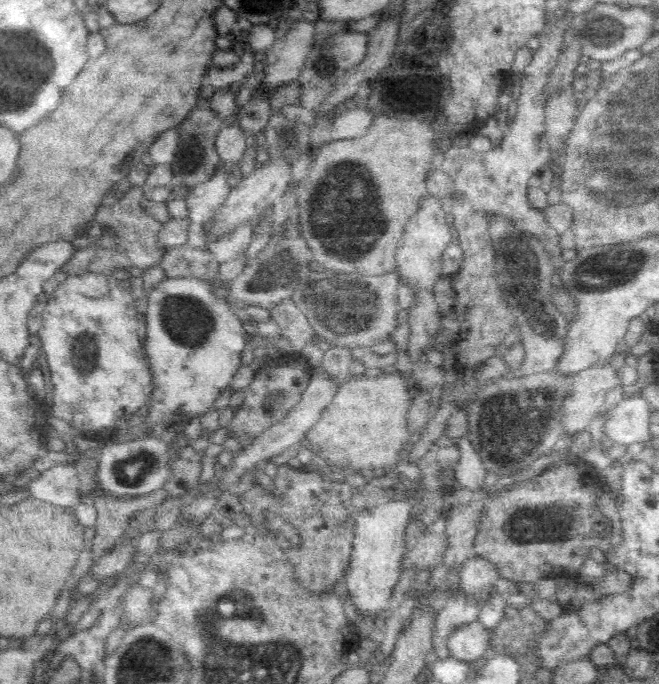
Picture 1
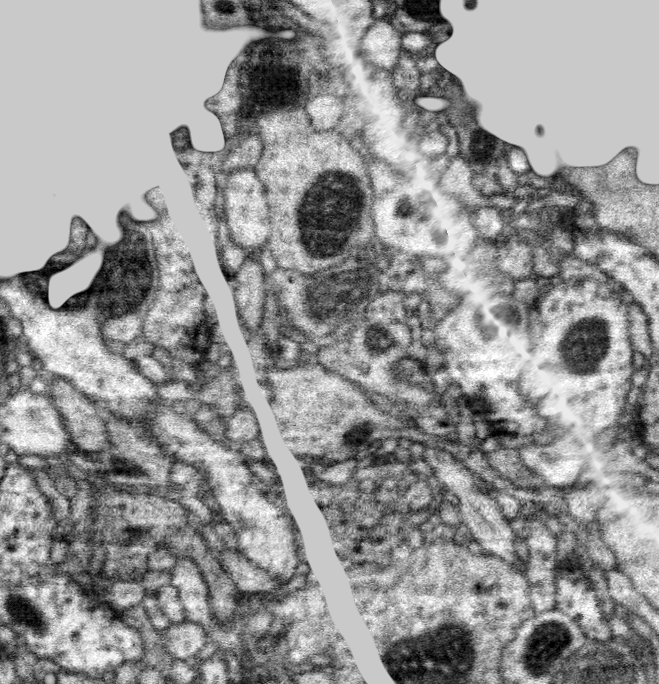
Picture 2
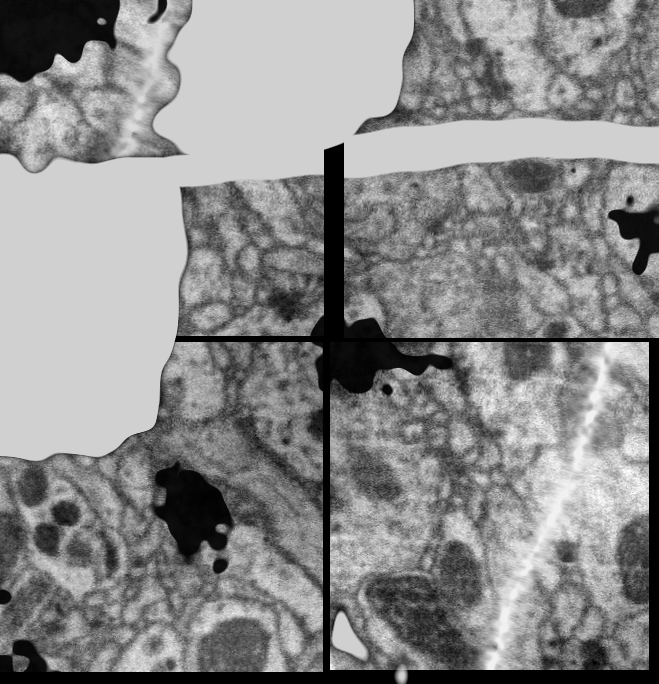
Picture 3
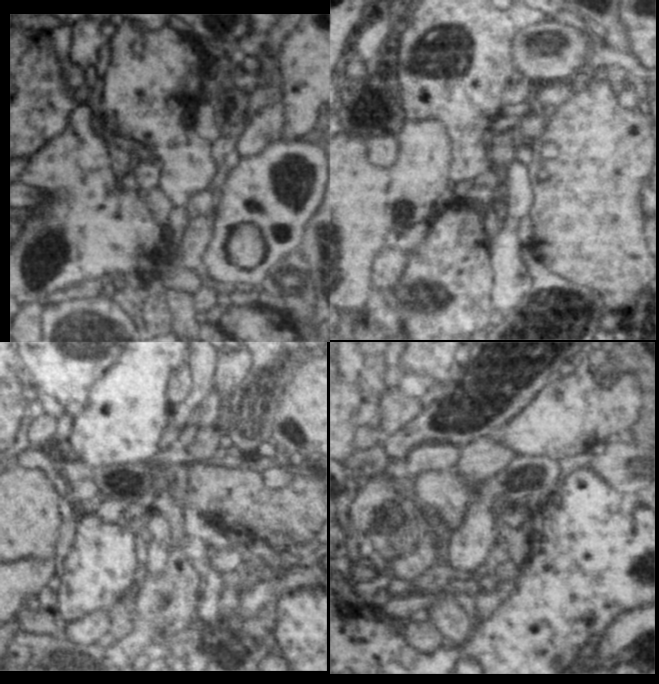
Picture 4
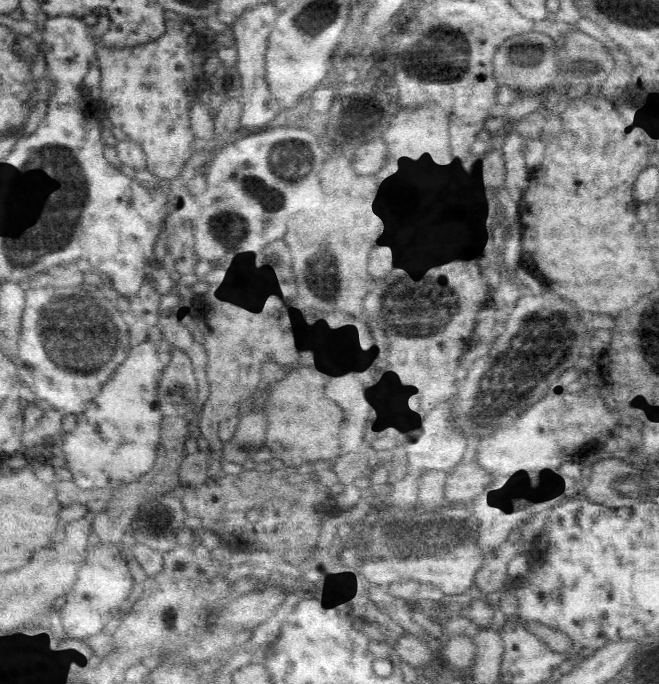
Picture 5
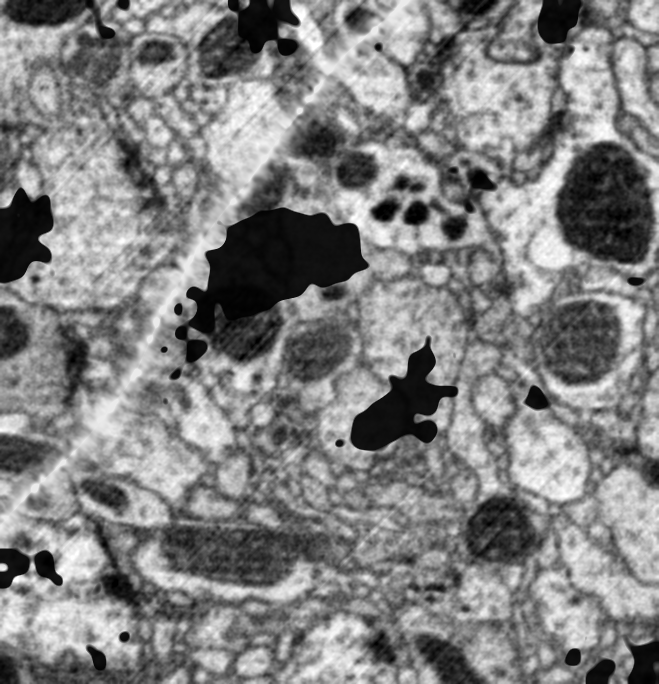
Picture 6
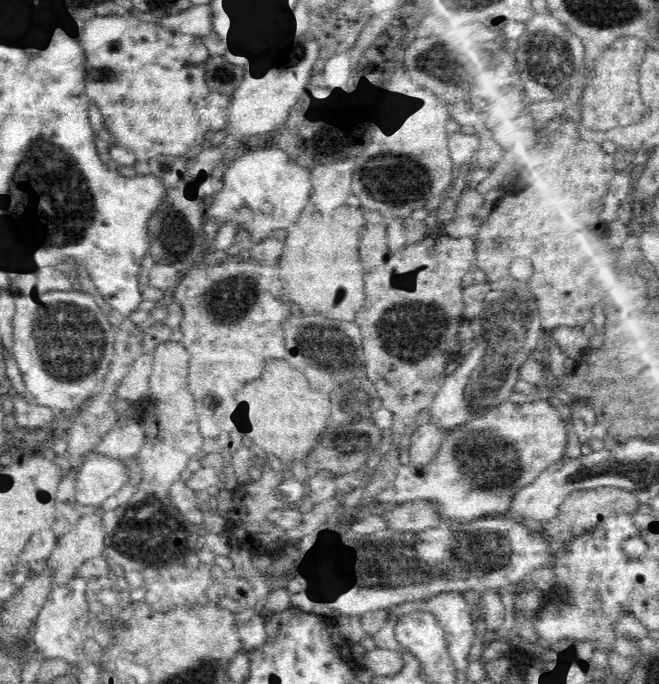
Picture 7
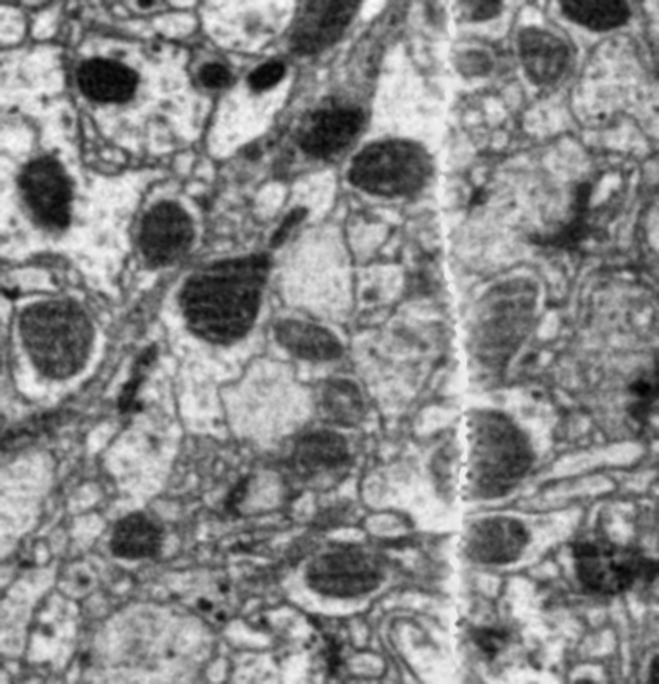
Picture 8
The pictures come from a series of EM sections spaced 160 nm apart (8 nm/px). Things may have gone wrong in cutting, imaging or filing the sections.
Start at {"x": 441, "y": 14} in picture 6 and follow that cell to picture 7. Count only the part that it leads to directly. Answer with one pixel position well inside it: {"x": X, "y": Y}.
{"x": 197, "y": 21}

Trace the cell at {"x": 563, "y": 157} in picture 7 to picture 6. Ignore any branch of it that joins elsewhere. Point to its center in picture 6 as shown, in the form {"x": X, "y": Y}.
{"x": 87, "y": 177}

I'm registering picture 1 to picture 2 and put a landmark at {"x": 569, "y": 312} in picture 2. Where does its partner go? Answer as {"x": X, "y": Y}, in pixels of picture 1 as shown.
{"x": 101, "y": 309}

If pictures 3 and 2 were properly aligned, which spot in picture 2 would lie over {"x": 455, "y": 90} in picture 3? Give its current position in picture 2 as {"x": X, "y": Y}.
{"x": 455, "y": 433}

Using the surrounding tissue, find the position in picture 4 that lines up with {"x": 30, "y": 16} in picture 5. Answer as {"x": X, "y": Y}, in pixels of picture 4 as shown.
{"x": 39, "y": 29}

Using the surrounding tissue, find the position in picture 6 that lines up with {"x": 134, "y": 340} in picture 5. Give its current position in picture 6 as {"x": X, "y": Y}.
{"x": 518, "y": 348}

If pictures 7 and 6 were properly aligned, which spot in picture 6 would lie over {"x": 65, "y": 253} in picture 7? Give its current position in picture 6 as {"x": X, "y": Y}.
{"x": 590, "y": 254}

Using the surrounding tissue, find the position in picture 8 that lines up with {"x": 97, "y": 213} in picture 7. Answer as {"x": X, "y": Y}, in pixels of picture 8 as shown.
{"x": 94, "y": 213}

